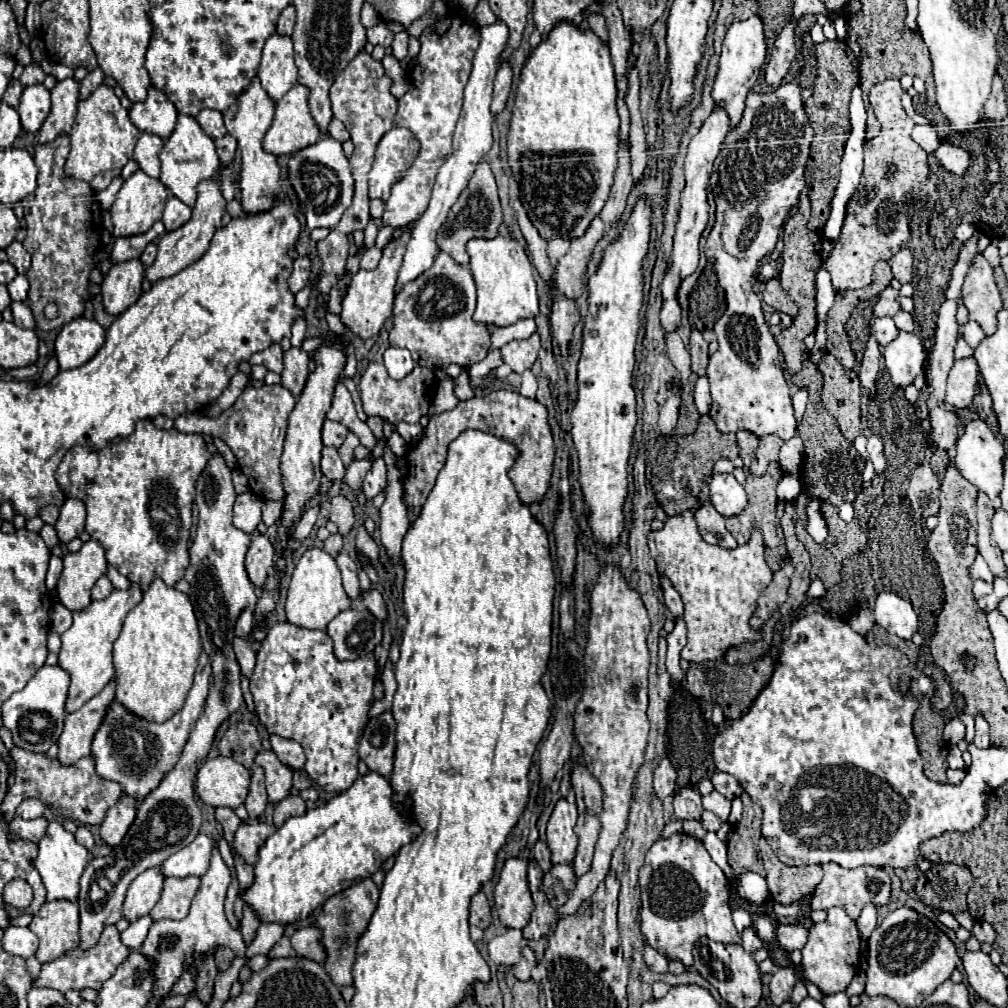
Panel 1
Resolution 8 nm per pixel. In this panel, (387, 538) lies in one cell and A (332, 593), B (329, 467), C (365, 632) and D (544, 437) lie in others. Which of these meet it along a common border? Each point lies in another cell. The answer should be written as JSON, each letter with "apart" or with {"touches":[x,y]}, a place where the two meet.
{"A":"apart","B":"apart","C":"apart","D":{"touches":[403,501]}}

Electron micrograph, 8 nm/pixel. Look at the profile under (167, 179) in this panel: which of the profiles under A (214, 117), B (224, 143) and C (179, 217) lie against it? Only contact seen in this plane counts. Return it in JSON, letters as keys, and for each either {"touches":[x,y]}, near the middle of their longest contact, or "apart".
{"A":{"touches":[202,129]},"B":{"touches":[217,152]},"C":{"touches":[180,200]}}

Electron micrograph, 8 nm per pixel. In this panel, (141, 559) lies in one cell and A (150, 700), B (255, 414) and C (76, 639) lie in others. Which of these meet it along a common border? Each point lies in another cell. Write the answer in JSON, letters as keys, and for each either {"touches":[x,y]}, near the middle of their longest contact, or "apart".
{"A":{"touches":[161,581]},"B":{"touches":[187,432]},"C":{"touches":[138,584]}}

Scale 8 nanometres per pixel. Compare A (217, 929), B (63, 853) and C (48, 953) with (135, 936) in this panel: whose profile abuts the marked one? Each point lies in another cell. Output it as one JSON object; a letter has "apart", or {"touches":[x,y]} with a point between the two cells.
{"A":{"touches":[145,936]},"B":"apart","C":"apart"}

